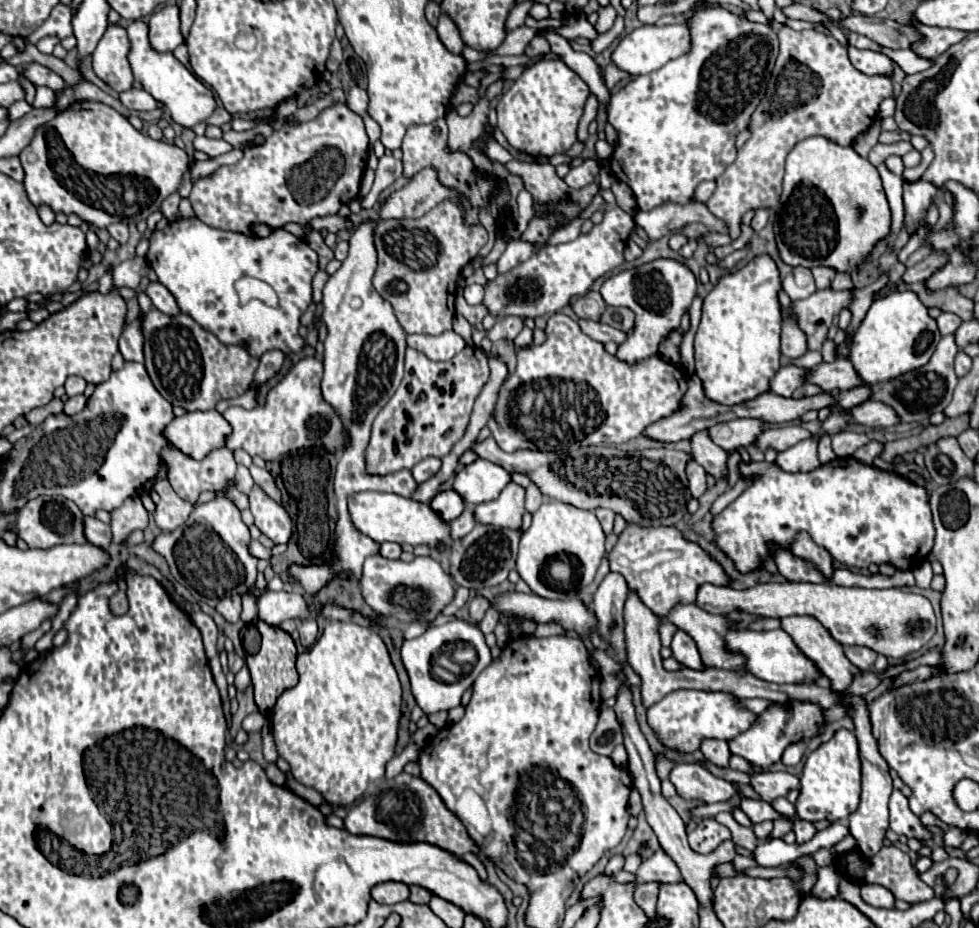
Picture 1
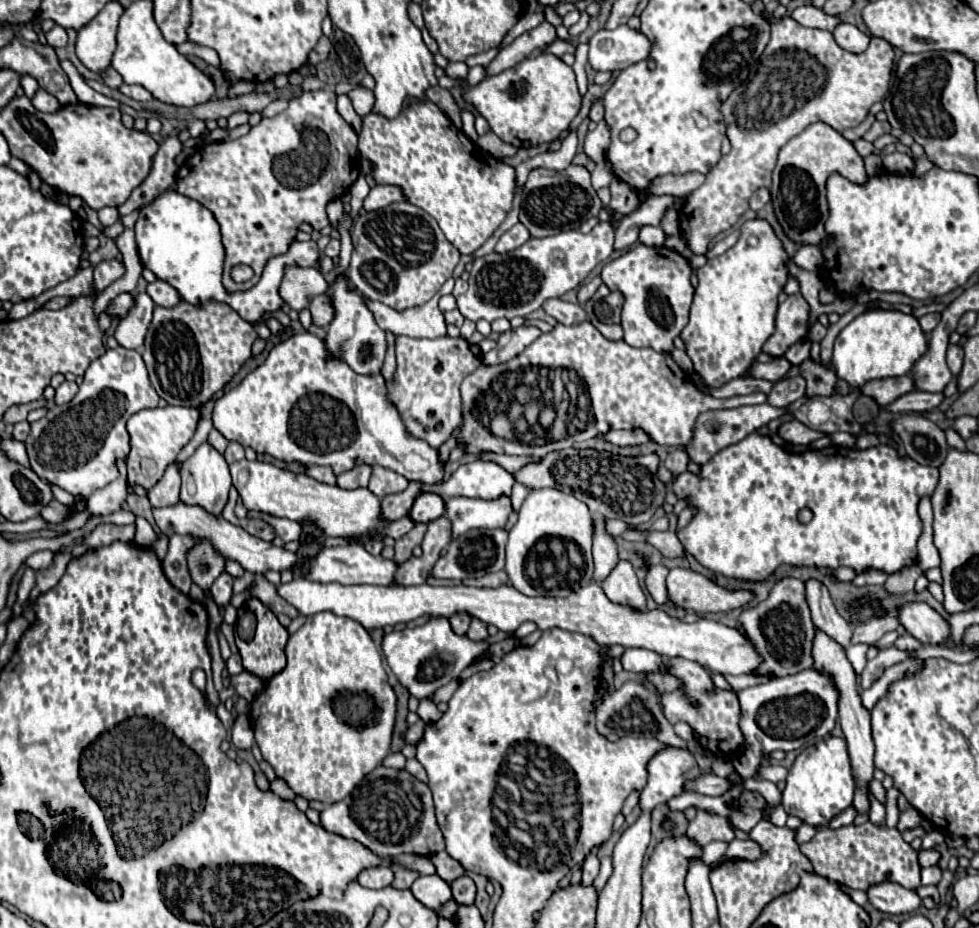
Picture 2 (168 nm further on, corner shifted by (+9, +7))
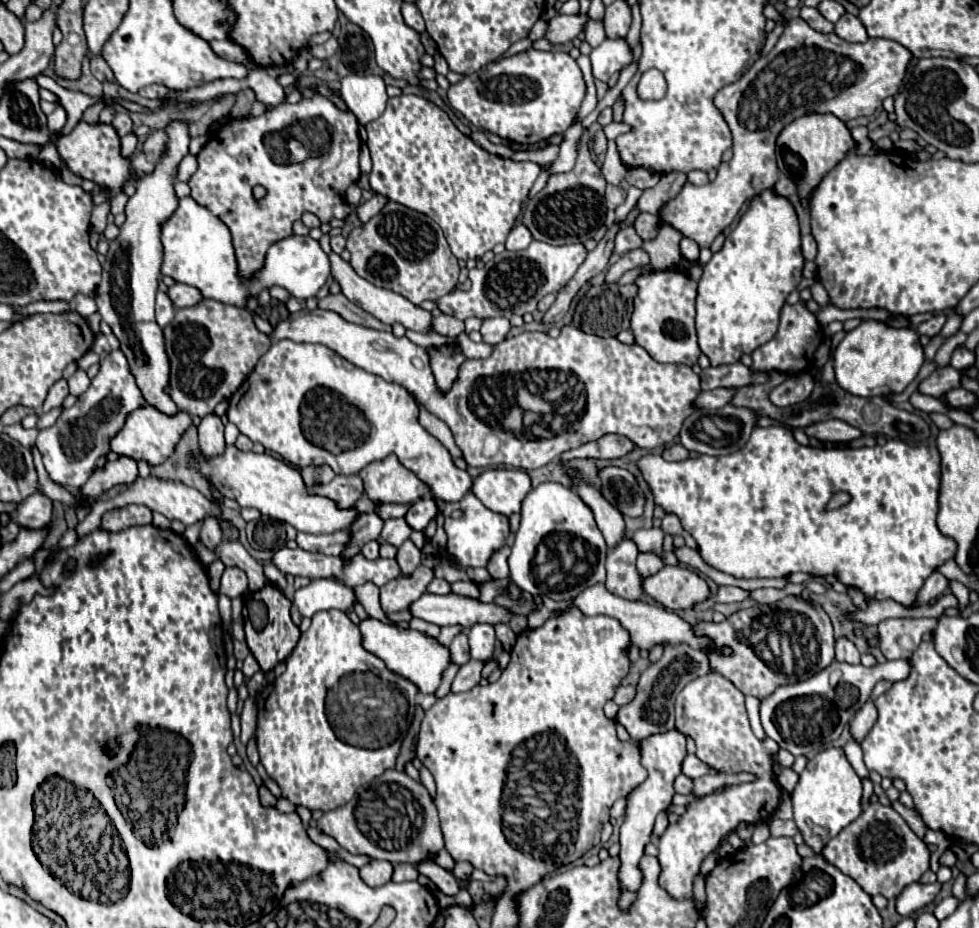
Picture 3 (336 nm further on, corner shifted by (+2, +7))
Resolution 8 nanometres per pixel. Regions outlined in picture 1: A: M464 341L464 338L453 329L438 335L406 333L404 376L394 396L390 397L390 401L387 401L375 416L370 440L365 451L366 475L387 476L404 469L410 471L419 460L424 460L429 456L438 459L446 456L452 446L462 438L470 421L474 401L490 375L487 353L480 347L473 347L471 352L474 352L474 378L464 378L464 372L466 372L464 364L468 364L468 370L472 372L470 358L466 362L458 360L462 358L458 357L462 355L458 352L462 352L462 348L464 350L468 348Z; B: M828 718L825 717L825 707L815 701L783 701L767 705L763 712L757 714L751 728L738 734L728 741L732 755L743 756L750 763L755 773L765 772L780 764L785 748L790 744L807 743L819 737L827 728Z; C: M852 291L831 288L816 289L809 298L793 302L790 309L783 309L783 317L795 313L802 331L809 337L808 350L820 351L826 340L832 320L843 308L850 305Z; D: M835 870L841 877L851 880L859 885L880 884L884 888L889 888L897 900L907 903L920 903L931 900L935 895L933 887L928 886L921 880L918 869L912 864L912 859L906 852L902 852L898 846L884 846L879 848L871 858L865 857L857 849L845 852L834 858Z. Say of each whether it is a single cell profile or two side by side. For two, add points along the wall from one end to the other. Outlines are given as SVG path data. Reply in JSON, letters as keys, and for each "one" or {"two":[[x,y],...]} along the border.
{"A":{"two":[[407,347],[418,349],[435,360],[457,357]]},"B":"one","C":"one","D":"one"}

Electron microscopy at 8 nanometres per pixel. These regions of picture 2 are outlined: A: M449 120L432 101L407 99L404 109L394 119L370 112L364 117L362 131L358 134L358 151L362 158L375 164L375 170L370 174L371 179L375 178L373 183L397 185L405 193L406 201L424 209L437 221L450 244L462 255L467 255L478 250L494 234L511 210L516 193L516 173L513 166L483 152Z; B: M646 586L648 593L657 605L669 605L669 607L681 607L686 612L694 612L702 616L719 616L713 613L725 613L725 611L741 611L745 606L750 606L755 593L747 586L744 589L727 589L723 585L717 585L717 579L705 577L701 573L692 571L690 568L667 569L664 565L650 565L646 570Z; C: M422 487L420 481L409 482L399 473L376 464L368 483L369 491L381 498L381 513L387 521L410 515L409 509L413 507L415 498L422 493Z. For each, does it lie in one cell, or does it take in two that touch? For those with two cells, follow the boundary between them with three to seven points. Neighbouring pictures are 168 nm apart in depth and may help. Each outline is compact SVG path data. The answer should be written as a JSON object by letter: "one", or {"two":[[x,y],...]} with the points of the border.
{"A":"one","B":{"two":[[669,570],[665,578],[665,588],[668,592],[668,597],[678,606]]},"C":{"two":[[409,482],[402,490],[392,492],[381,498]]}}

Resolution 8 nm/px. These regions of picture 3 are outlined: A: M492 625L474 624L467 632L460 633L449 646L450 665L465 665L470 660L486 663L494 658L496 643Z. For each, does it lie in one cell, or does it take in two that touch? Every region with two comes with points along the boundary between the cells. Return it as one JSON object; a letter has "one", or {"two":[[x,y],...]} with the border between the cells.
{"A":{"two":[[467,632],[468,652],[471,659]]}}

